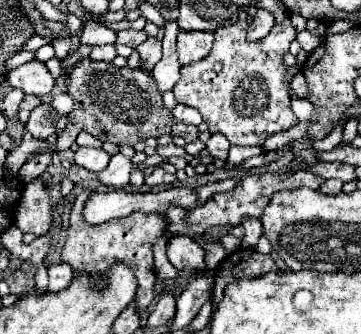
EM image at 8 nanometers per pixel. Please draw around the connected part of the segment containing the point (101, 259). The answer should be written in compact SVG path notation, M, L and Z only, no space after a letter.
M82 191L72 207L70 213L70 229L64 243L64 249L60 253L60 259L68 263L74 271L74 275L88 275L98 289L106 289L106 273L114 263L128 265L136 279L138 279L138 291L136 291L136 311L144 313L154 301L154 285L156 285L156 273L154 273L154 257L152 257L152 245L168 227L168 217L162 213L132 213L122 219L112 219L102 225L86 225L82 219L82 207L88 199L90 191Z

